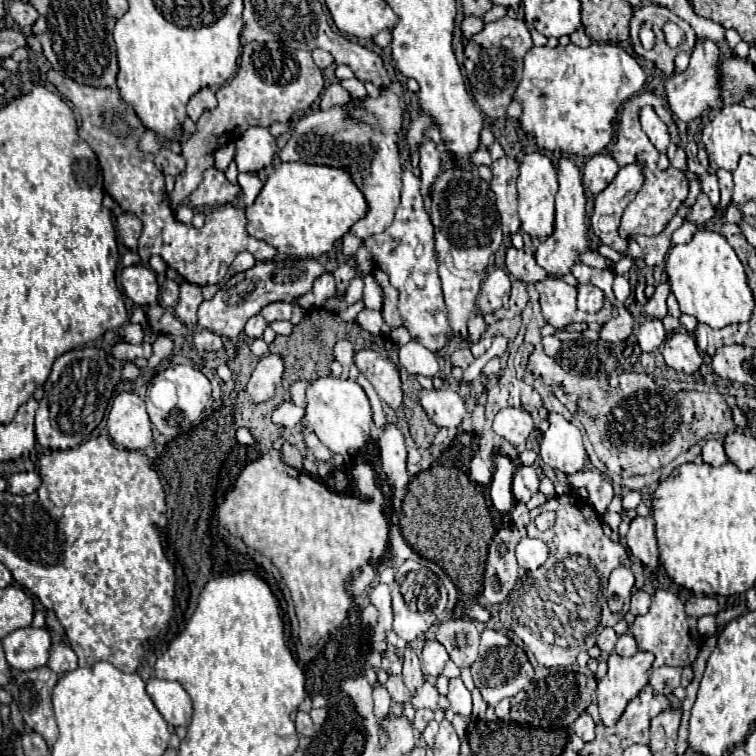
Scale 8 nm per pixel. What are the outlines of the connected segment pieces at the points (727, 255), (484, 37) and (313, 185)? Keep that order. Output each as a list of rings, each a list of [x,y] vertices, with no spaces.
[[[697,230],[691,242],[673,246],[665,262],[665,272],[669,276],[671,292],[675,294],[683,314],[695,316],[699,322],[705,322],[711,328],[749,322],[755,300],[751,288],[747,286],[743,264],[719,232]]]
[[[509,16],[487,24],[479,34],[475,34],[465,46],[465,70],[469,78],[469,90],[477,100],[479,108],[493,118],[505,116],[505,108],[513,100],[513,90],[521,80],[523,56],[533,46],[529,30],[523,20],[513,20]]]
[[[283,162],[273,170],[257,200],[247,208],[247,234],[271,244],[279,254],[319,258],[333,250],[351,224],[365,214],[365,198],[345,170]]]

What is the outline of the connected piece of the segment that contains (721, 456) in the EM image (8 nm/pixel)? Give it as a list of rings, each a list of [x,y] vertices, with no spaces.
[[[707,440],[701,450],[701,460],[711,466],[721,466],[727,462],[727,454],[723,450],[723,444],[719,440]]]

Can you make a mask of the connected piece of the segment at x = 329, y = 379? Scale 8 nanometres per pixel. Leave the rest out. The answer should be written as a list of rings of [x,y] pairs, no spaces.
[[[321,376],[313,380],[307,388],[307,408],[305,420],[317,438],[335,454],[347,454],[349,450],[359,450],[371,428],[371,406],[363,388],[355,380],[343,380],[335,376]]]

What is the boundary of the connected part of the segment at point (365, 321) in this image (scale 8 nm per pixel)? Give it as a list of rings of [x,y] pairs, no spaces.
[[[362,310],[356,318],[358,324],[369,334],[389,336],[390,327],[384,322],[381,312],[373,310]]]

